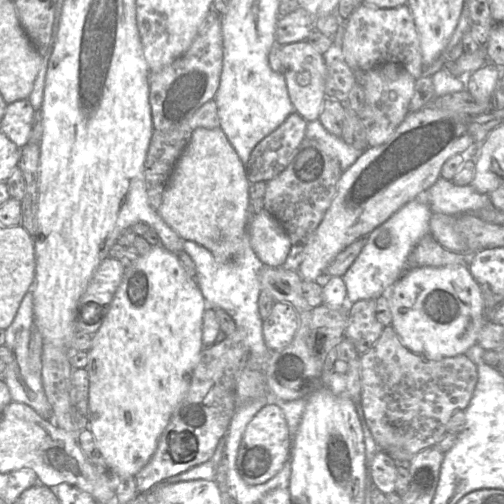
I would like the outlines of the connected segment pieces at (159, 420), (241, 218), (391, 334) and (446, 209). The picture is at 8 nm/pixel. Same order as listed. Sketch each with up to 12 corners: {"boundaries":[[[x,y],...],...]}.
{"boundaries":[[[178,255],[124,267],[87,351],[89,429],[134,477],[186,395],[207,306]],[[193,131],[157,213],[226,262],[247,233],[246,166]],[[395,330],[360,355],[378,446],[408,463],[447,434],[478,372],[428,360]],[[443,177],[422,196],[432,213],[493,206],[488,194]]]}

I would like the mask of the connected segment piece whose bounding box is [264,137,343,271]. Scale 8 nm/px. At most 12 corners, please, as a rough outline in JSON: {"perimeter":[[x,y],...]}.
{"perimeter":[[305,137],[266,182],[264,209],[299,269],[342,173],[331,150]]}

